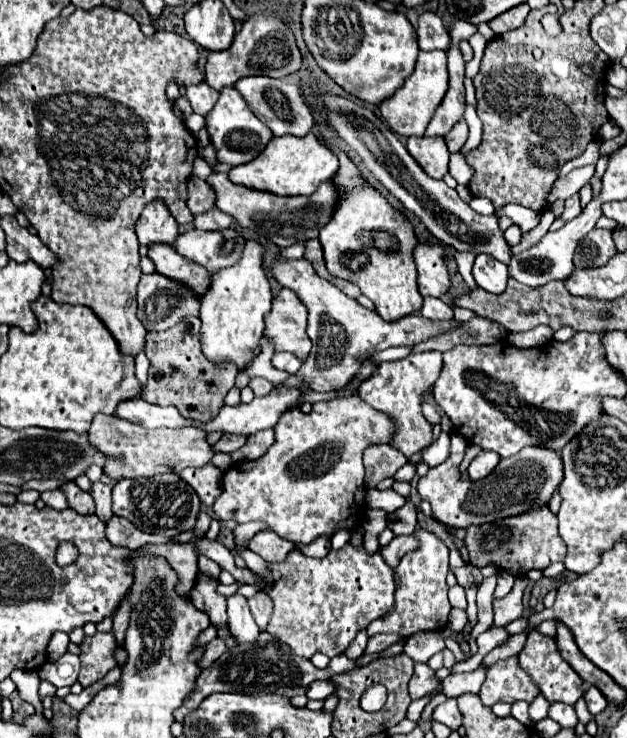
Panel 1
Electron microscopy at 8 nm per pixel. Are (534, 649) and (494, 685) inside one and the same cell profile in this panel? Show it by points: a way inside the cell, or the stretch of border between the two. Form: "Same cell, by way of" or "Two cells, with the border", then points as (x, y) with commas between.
Two cells, with the border (518, 654), (518, 662), (521, 666), (521, 669), (523, 669), (525, 673), (528, 673), (535, 680), (535, 683), (539, 686), (540, 692)

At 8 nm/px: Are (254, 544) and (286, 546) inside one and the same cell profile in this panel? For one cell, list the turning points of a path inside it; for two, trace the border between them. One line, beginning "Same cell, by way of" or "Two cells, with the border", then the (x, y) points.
Same cell, by way of (270, 550)

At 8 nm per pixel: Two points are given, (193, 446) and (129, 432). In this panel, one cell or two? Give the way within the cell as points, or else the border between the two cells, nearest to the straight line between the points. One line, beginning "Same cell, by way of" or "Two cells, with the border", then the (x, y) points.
Same cell, by way of (158, 452)

